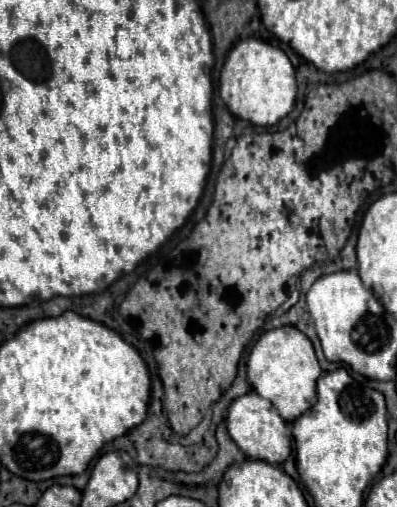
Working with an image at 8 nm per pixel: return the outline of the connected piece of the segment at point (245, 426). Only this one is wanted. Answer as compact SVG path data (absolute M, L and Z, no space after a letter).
M249 392L229 406L227 414L227 430L233 442L255 460L263 460L269 464L283 464L291 454L291 428L289 424L279 416L279 412L273 408L273 404L265 398L261 398L257 392Z

